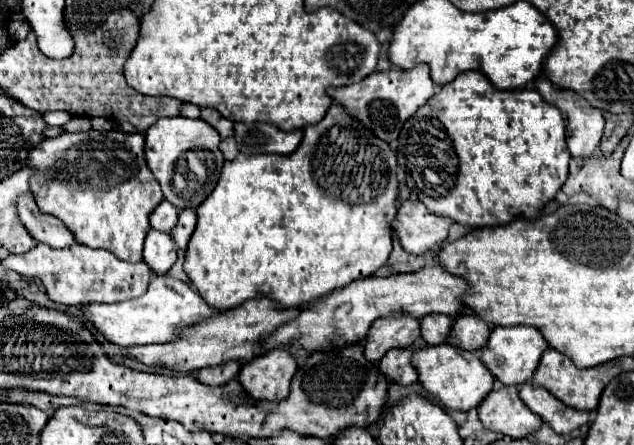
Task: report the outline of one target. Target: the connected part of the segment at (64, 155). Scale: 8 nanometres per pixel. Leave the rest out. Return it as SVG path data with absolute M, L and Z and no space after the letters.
M118 129L112 131L86 131L86 133L62 133L54 139L44 139L38 147L34 147L28 155L28 165L36 167L40 173L32 177L32 195L42 213L58 217L76 239L94 249L106 249L116 257L136 263L142 261L142 243L150 227L150 215L164 199L160 183L146 165L144 155L144 135L142 133L122 133Z

